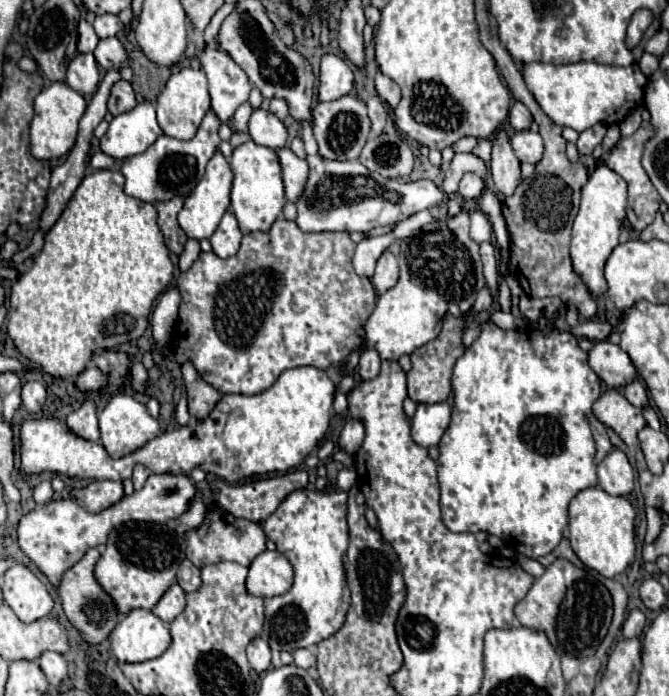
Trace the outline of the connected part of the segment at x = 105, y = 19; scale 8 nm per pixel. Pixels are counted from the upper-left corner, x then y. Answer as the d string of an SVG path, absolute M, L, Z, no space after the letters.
M102 14L102 16L96 16L94 30L96 30L98 38L110 38L122 30L122 22L114 14Z

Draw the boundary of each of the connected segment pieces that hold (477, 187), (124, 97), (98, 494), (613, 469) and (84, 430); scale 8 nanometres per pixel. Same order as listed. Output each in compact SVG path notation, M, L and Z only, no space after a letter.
M468 172L468 174L464 174L464 178L460 180L458 194L460 194L464 200L474 200L474 198L478 198L478 194L482 192L482 188L484 188L482 178L476 176L476 174L472 174L472 172Z
M118 80L112 90L110 90L110 98L108 98L108 112L112 116L130 112L132 108L136 108L136 94L132 90L132 84L126 80Z
M96 480L96 482L90 482L86 488L78 490L78 498L88 512L102 512L124 498L124 488L122 488L122 482Z
M614 448L598 464L598 486L608 494L618 494L618 496L626 496L632 492L634 470L622 450Z
M86 400L78 410L74 410L66 418L66 426L72 434L84 440L100 440L98 418L96 418L96 404L94 400Z

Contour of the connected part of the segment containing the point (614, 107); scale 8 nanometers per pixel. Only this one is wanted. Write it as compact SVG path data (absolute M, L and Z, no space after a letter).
M532 62L522 70L528 90L534 94L540 108L558 126L570 126L578 132L598 124L614 124L626 118L630 110L642 104L644 87L648 78L641 72L638 64L629 66L608 66L598 62L576 62L576 64L544 64Z

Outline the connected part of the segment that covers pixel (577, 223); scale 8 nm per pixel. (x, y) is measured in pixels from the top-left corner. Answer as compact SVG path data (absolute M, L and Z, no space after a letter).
M598 164L596 170L590 174L588 182L582 186L582 200L580 200L580 212L574 220L572 228L572 244L570 244L570 256L576 272L586 282L592 296L606 292L606 280L604 280L604 264L618 244L620 226L626 218L626 182L622 176L618 176L614 170L610 170L606 164Z

